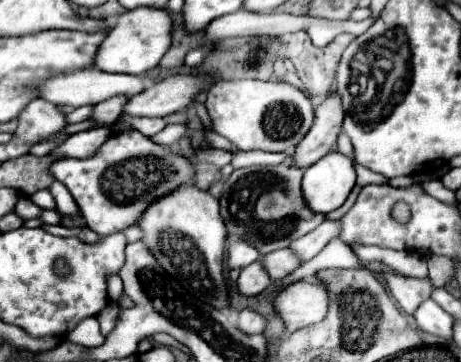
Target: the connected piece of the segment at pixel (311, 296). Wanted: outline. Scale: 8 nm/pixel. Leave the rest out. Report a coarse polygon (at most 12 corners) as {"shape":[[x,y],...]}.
{"shape":[[297,281],[275,295],[287,333],[325,319],[327,289]]}

